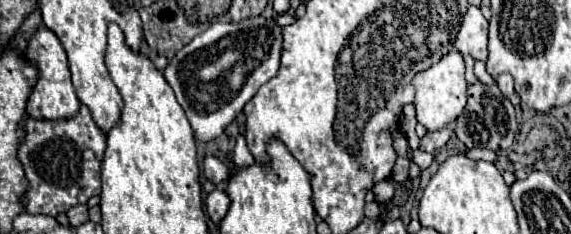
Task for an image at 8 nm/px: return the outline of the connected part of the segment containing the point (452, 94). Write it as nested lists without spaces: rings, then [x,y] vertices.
[[[456,49],[450,51],[446,57],[442,57],[440,63],[418,73],[412,83],[416,87],[416,99],[414,99],[416,119],[428,131],[440,131],[458,119],[458,115],[462,113],[462,109],[466,105],[468,83],[464,79],[464,59]]]

